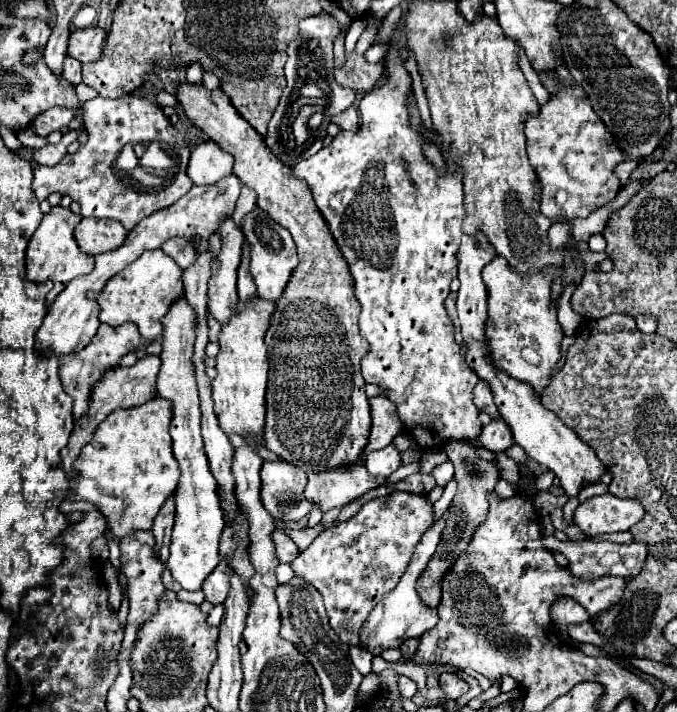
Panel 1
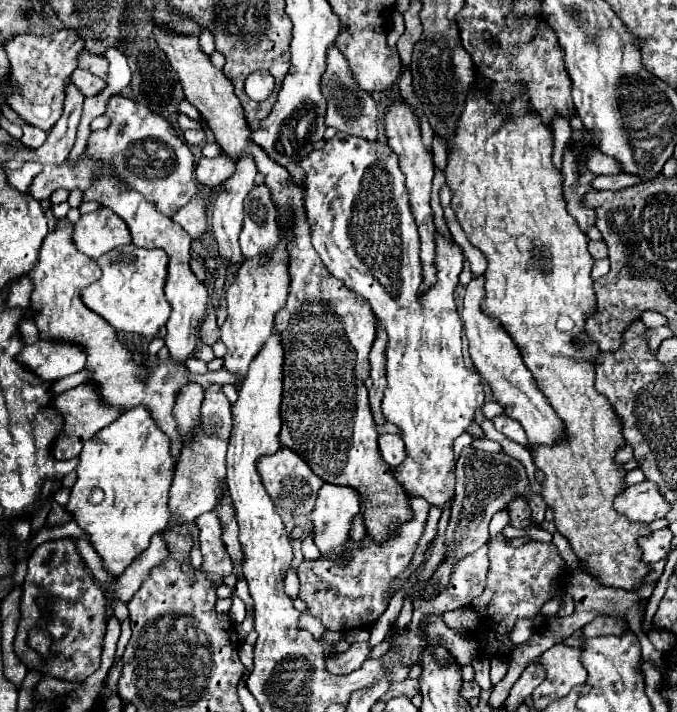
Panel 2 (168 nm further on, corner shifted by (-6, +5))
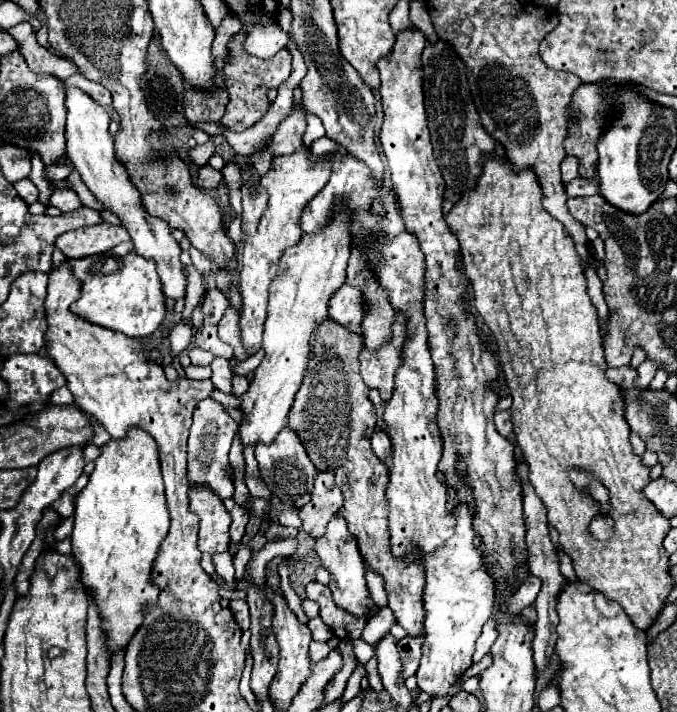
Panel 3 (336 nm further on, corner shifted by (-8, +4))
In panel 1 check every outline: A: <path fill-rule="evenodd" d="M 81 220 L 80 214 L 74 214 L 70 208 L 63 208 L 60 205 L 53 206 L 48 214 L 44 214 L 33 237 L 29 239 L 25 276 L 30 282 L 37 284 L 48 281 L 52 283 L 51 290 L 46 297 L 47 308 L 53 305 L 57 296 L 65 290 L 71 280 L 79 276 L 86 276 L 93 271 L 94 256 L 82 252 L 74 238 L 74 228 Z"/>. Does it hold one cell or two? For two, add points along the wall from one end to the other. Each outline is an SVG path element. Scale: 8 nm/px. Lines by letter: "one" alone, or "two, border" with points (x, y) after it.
A: one

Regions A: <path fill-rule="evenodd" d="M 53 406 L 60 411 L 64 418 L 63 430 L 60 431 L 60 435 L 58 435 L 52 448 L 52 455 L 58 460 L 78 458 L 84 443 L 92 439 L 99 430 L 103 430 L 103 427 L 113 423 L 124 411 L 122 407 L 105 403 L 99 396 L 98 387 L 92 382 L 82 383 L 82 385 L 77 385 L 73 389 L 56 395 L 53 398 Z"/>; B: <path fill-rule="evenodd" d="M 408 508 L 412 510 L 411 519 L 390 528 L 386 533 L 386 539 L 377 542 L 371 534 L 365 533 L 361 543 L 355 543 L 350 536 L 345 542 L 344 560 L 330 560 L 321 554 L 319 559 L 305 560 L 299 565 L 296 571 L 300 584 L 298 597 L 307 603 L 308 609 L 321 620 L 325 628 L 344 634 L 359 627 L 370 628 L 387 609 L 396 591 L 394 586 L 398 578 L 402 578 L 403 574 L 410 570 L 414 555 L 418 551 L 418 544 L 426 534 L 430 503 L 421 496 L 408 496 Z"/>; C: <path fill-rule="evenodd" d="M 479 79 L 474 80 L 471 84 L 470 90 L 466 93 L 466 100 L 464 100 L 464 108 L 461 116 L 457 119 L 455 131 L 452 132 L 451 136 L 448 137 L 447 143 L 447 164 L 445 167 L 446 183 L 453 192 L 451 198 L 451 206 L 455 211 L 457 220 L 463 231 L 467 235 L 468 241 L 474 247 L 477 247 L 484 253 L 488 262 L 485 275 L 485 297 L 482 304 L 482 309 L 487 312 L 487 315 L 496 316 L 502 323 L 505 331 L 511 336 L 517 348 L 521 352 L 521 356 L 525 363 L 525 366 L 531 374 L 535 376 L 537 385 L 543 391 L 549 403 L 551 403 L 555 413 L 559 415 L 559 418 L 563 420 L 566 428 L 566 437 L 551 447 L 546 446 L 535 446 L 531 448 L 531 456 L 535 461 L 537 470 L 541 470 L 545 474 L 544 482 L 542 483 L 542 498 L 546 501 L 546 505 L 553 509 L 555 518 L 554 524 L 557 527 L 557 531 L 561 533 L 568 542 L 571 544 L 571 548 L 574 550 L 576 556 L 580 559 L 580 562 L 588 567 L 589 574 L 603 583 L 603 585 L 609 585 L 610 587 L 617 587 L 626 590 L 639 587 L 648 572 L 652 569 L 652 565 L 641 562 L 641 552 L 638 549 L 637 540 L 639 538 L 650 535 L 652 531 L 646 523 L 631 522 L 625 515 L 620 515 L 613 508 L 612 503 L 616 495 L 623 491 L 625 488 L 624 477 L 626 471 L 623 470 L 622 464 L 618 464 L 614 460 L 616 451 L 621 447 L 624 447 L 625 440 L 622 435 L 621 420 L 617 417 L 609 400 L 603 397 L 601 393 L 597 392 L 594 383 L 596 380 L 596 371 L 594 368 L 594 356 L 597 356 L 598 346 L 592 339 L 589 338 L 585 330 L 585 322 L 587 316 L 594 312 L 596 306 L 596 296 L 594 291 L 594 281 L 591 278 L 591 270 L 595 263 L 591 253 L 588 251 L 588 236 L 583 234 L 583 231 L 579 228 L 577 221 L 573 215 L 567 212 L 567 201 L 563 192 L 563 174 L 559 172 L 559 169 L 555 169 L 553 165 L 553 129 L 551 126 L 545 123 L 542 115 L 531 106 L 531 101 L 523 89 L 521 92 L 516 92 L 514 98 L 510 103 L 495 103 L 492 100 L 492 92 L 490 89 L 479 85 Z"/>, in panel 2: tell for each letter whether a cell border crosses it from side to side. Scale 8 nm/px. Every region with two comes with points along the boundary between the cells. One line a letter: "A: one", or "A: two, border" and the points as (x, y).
A: one
B: one
C: one

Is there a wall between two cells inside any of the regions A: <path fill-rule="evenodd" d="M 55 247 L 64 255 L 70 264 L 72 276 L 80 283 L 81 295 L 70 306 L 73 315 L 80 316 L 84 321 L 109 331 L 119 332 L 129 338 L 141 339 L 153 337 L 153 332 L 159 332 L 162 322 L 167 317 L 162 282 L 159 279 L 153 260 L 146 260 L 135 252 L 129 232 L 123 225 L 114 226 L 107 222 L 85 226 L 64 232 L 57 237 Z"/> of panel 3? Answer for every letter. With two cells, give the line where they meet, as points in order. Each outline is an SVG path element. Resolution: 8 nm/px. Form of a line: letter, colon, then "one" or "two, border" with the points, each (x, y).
A: two, border (129, 241), (118, 243), (101, 253), (67, 259)

